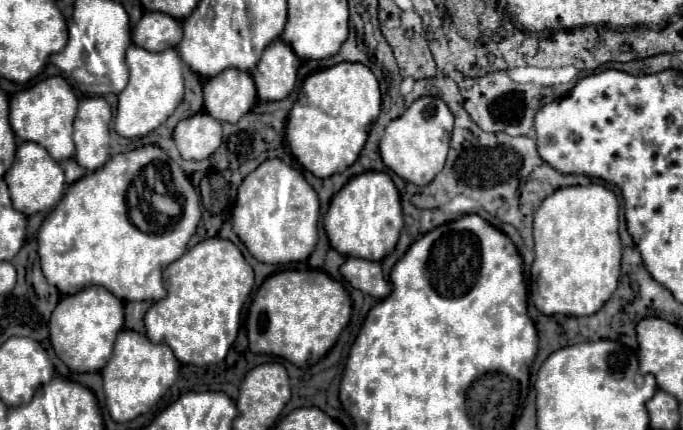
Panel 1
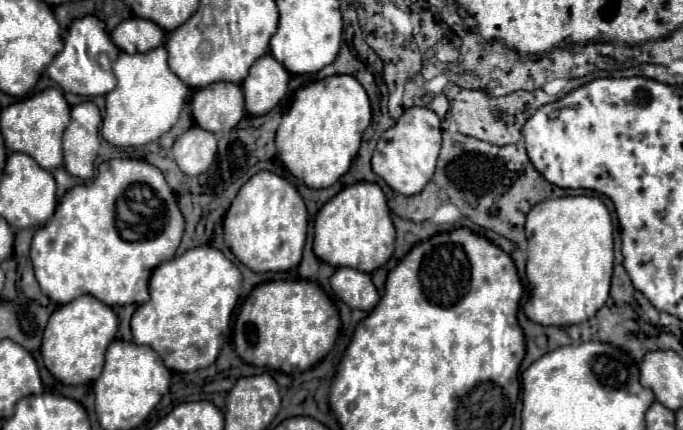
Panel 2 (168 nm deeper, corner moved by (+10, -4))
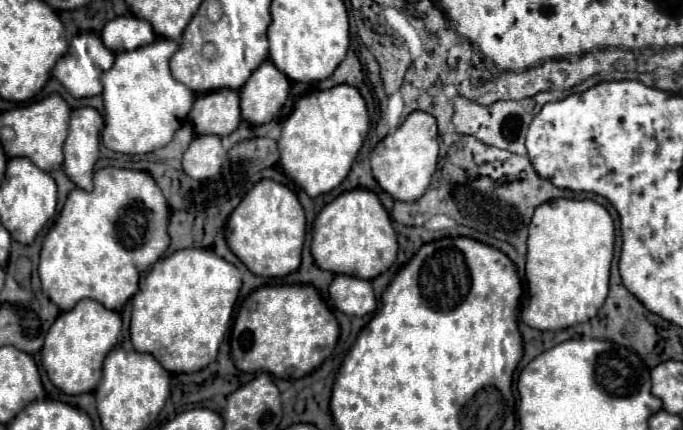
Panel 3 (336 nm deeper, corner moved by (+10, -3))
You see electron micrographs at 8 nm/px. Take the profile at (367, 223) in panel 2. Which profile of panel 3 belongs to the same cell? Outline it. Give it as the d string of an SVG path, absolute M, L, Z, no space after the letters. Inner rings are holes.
M351 189L327 203L313 223L311 253L317 267L331 273L357 275L371 281L387 271L397 257L397 235L379 197L369 189Z

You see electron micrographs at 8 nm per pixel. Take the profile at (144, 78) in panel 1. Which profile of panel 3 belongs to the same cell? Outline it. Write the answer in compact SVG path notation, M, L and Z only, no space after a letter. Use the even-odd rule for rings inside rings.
M161 37L151 45L119 53L115 65L101 75L105 121L101 139L107 149L129 155L151 153L165 147L185 123L195 93L171 77L169 59L177 47L177 41Z

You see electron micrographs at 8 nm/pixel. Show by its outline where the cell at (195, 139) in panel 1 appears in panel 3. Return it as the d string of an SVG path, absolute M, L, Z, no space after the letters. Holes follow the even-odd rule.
M197 135L183 153L183 171L197 181L209 179L219 173L225 159L225 149L221 137L217 135Z

